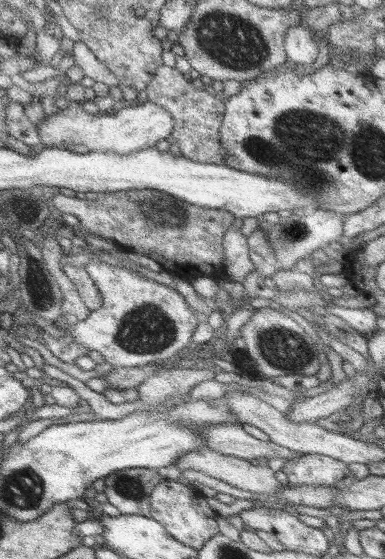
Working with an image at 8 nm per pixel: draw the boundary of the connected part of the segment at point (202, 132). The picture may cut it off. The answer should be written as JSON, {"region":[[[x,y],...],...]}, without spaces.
{"region":[[[164,64],[156,70],[145,91],[149,102],[161,106],[173,118],[175,127],[170,135],[173,137],[173,148],[177,154],[197,163],[224,163],[226,151],[220,140],[220,128],[225,114],[222,97],[196,89],[176,68]]]}

